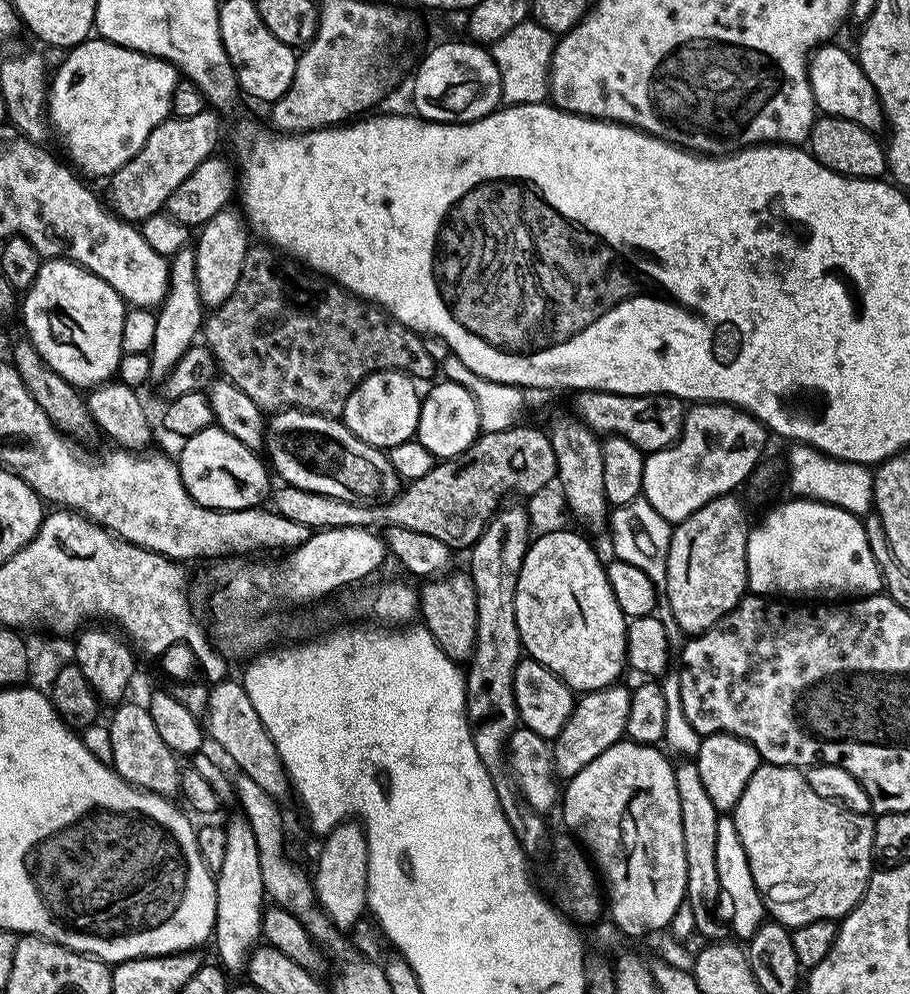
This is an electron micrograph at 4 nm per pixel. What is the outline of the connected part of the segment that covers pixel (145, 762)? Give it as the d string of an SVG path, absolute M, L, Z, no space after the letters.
M124 702L115 709L112 716L112 722L107 725L110 732L110 743L113 747L113 762L111 767L116 769L117 774L126 781L127 784L133 784L136 788L142 788L145 792L153 792L159 796L169 798L177 795L180 787L181 765L176 765L178 761L177 753L170 751L166 742L158 735L158 729L154 726L154 718L150 718L147 707L143 703L128 704Z

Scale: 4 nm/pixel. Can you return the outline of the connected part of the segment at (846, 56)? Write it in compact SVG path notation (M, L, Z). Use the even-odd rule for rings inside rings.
M836 42L820 45L808 58L808 81L817 109L823 115L846 118L858 126L879 133L885 127L884 108L870 78L862 70L859 60L851 51L839 48Z

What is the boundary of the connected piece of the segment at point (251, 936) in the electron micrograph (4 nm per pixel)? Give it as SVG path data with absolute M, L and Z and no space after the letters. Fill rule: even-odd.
M236 814L224 828L226 854L222 870L214 874L216 881L216 927L214 945L220 955L219 963L225 969L245 967L253 948L261 939L260 923L266 907L266 893L262 882L262 862L258 862L258 842L254 842L254 830L243 814Z

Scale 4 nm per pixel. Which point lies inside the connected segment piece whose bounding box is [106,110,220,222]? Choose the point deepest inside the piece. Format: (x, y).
(176, 148)

